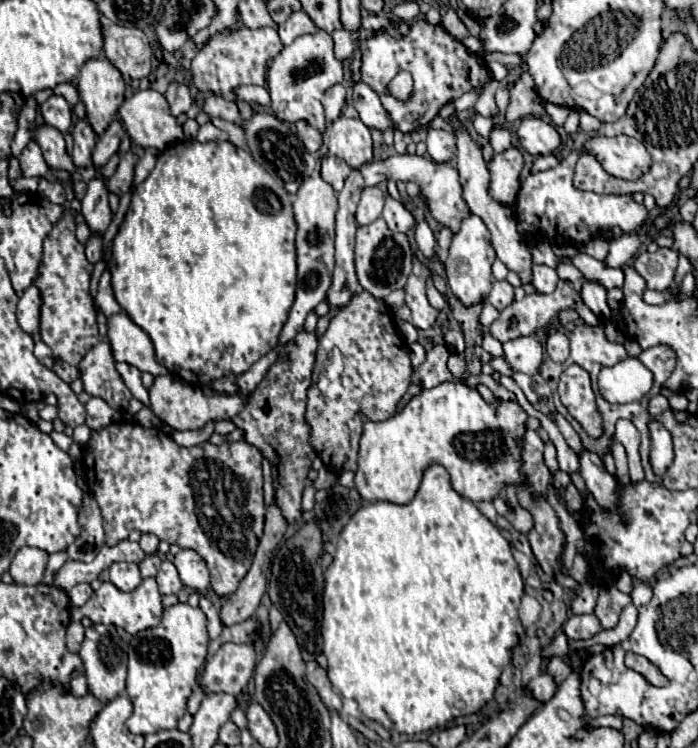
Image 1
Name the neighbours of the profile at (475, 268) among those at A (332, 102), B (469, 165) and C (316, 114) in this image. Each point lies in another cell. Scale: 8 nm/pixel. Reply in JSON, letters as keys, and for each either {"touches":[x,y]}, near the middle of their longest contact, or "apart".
{"A":"apart","B":{"touches":[488,231]},"C":"apart"}

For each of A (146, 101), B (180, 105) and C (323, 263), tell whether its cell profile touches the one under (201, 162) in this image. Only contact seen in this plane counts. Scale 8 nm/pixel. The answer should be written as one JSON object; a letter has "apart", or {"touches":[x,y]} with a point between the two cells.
{"A":{"touches":[171,145]},"B":"apart","C":{"touches":[296,269]}}

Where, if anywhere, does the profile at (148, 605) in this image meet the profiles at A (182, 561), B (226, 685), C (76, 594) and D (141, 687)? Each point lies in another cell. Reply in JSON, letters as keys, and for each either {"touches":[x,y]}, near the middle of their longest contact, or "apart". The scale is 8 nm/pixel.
{"A":"apart","B":"apart","C":{"touches":[85,603]},"D":{"touches":[151,627]}}

